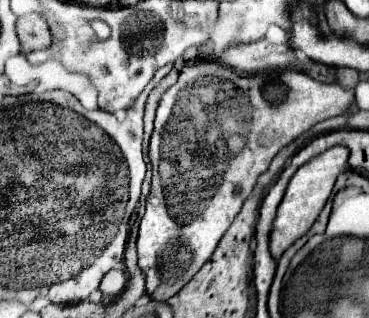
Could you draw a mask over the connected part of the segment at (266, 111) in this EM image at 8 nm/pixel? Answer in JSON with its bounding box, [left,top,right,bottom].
[138,61,352,301]

